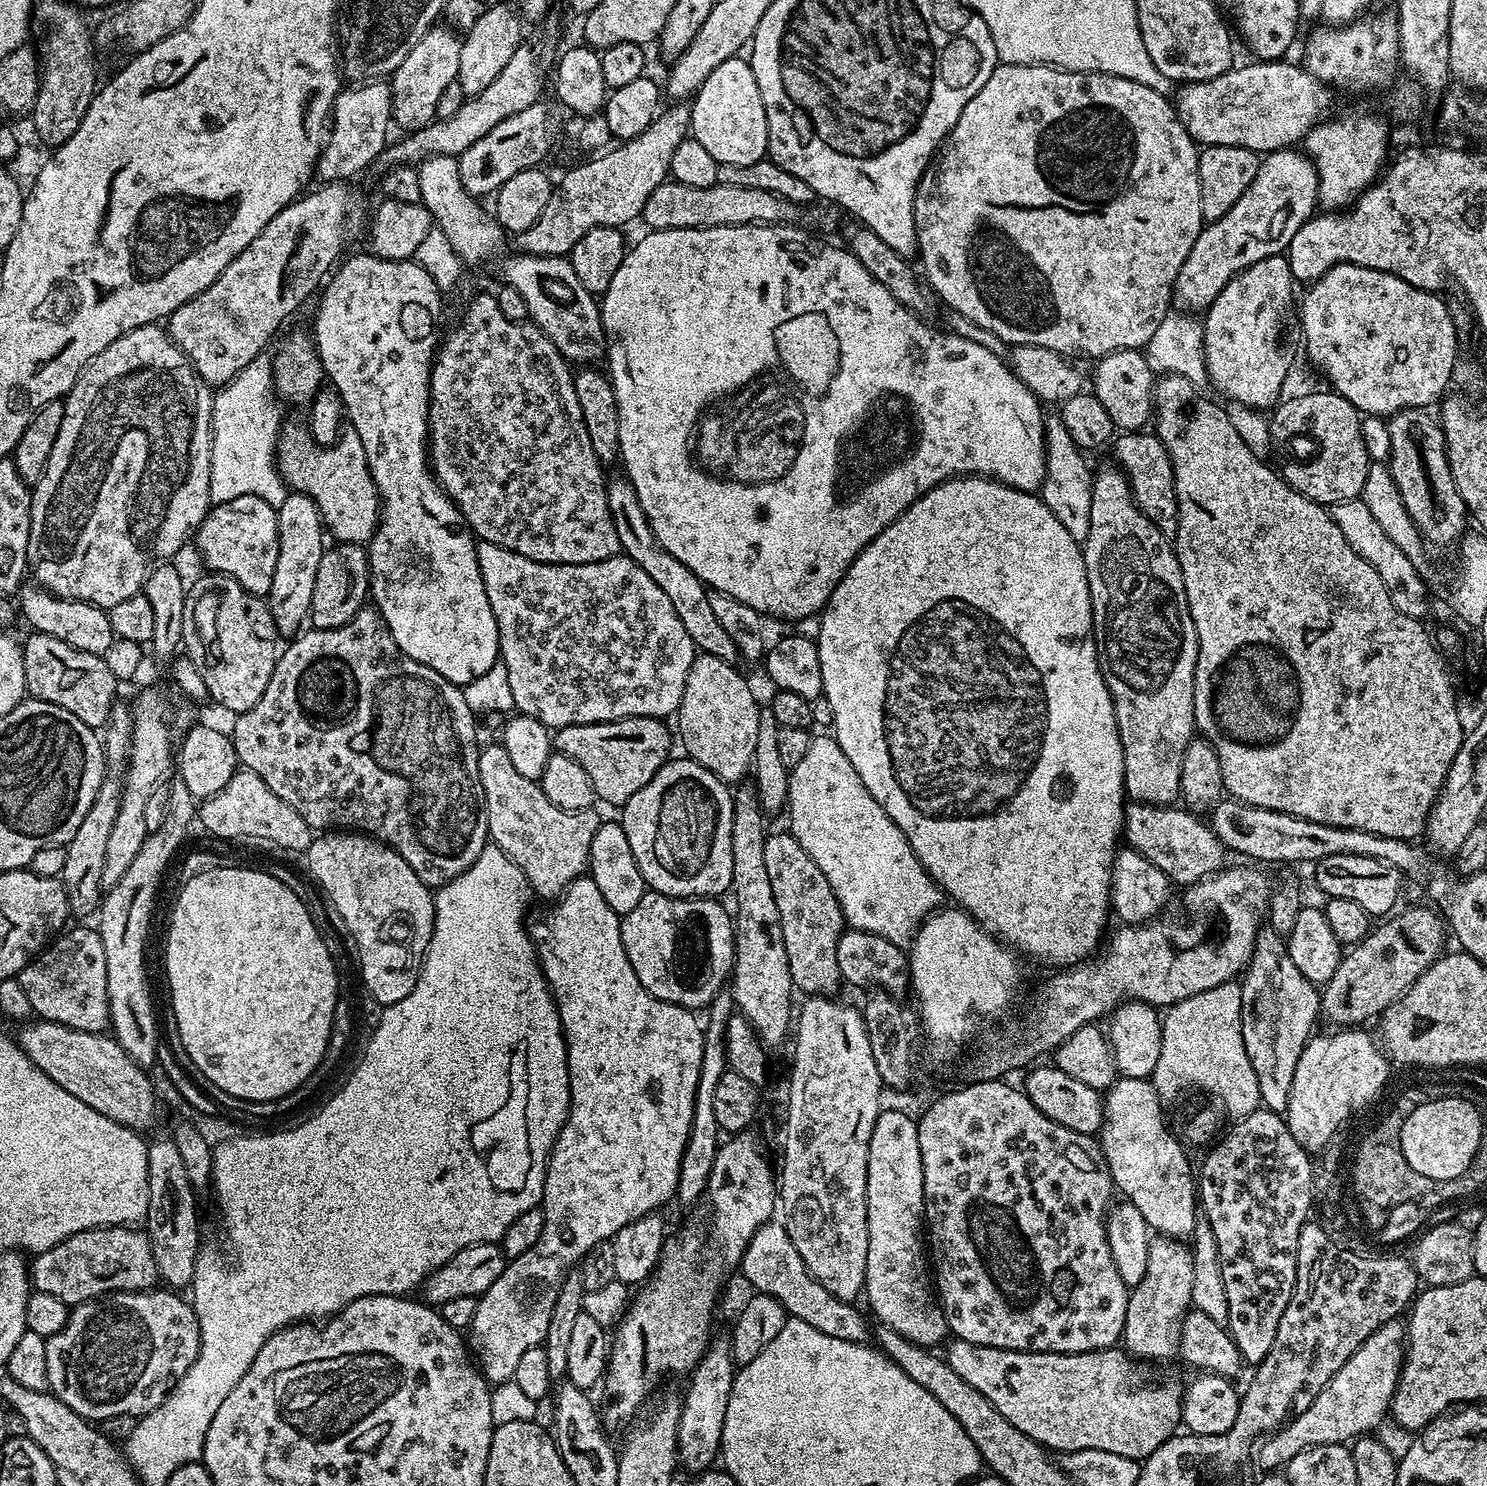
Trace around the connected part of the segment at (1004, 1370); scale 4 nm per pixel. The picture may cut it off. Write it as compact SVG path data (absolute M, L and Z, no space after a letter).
M953 1339L947 1348L946 1359L950 1370L954 1370L963 1381L970 1382L970 1386L974 1386L974 1390L978 1390L978 1394L982 1394L982 1398L989 1400L994 1406L994 1410L998 1410L998 1414L1002 1414L1002 1418L1006 1418L1006 1422L1010 1422L1010 1426L1018 1426L1018 1430L1022 1430L1022 1434L1034 1438L1034 1442L1043 1444L1045 1448L1056 1454L1074 1450L1110 1450L1110 1454L1118 1454L1122 1458L1143 1462L1153 1454L1154 1450L1158 1450L1164 1442L1170 1439L1182 1424L1181 1385L1156 1384L1153 1388L1147 1388L1144 1384L1136 1384L1136 1376L1132 1373L1133 1357L1120 1346L1100 1348L1096 1352L1015 1352L1005 1348L987 1348L981 1344Z

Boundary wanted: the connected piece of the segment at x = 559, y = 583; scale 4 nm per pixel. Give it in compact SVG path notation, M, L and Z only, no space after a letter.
M480 540L476 545L478 554L478 570L482 574L482 582L486 586L486 598L490 598L490 610L494 610L494 618L498 622L500 635L499 659L504 662L509 674L510 689L513 695L515 711L533 716L550 730L574 726L575 724L605 724L611 720L625 720L631 716L655 716L668 718L668 715L679 713L682 694L686 686L686 674L690 674L692 660L698 651L692 643L690 634L686 632L670 599L662 587L650 578L650 574L636 565L625 554L611 556L602 562L586 562L585 564L539 564L517 552L506 550L497 544Z

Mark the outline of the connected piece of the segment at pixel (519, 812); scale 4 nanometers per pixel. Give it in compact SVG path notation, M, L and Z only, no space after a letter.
M503 743L483 745L480 748L480 757L478 758L478 778L482 782L482 790L484 791L484 805L486 806L486 814L488 815L488 838L491 843L498 846L498 850L502 850L502 854L506 854L506 858L510 858L510 862L514 862L514 866L518 866L518 870L522 870L522 874L526 874L529 889L533 893L536 892L542 899L548 900L544 902L552 902L564 895L564 891L572 885L575 880L588 872L588 859L590 858L590 842L594 842L594 834L598 830L598 826L602 822L601 817L595 816L592 808L586 810L558 810L558 806L554 806L554 802L550 802L550 798L546 798L546 794L542 794L539 783L525 778L523 774L518 774L518 770L514 770L514 765L510 763L510 758L506 754Z

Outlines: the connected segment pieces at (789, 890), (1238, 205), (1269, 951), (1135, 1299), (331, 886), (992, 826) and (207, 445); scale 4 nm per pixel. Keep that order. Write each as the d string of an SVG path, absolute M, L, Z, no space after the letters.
M773 831L766 838L766 870L770 873L770 887L774 889L774 902L778 902L778 918L782 922L782 942L786 946L786 958L790 962L790 978L793 989L804 991L808 996L831 993L831 988L842 984L838 968L837 949L839 936L846 929L844 911L840 909L826 874L818 870L818 862L802 850L802 846L792 837L791 831Z
M1281 150L1267 153L1258 166L1258 174L1254 174L1254 182L1222 214L1222 218L1205 223L1204 229L1198 234L1198 242L1194 242L1194 250L1182 262L1182 270L1176 279L1174 304L1177 309L1187 310L1192 314L1200 314L1207 310L1218 298L1218 294L1242 270L1246 270L1254 262L1262 262L1262 258L1270 258L1287 253L1290 238L1302 230L1307 220L1311 220L1318 208L1318 174L1311 159L1300 150Z
M1267 926L1259 929L1256 949L1242 973L1240 989L1242 1042L1246 1046L1246 1058L1250 1058L1250 1066L1254 1066L1254 1078L1258 1078L1261 1105L1269 1112L1287 1113L1298 1058L1302 1058L1302 1050L1320 1016L1320 992L1317 985L1311 984L1302 970L1294 966L1285 937Z
M1153 1235L1149 1242L1149 1258L1145 1278L1131 1289L1126 1306L1126 1322L1122 1344L1137 1361L1176 1360L1180 1351L1180 1323L1192 1308L1194 1290L1194 1262L1191 1247L1183 1239Z
M328 830L320 835L317 835L313 839L306 853L308 872L320 883L320 886L318 885L319 891L326 897L331 911L336 916L338 914L344 919L344 924L348 927L348 932L352 935L353 942L356 943L356 956L360 959L360 976L364 979L364 984L368 987L369 994L380 1003L380 1006L387 1006L398 1002L402 998L406 998L406 994L410 994L410 990L414 990L414 982L418 978L420 967L424 961L424 952L427 950L428 943L432 937L432 923L434 922L434 914L436 913L434 910L433 889L424 884L422 878L418 878L418 874L414 874L414 870L410 870L406 858L399 856L389 844L384 843L382 840L377 840L372 835L355 830Z
M954 476L950 480L943 480L937 488L931 488L922 494L913 504L903 512L898 519L890 522L882 534L878 534L854 558L846 574L838 582L823 609L821 620L821 634L816 645L818 658L822 662L822 682L824 683L823 699L828 700L828 708L836 715L836 729L834 735L838 746L842 746L842 754L850 758L850 766L858 770L858 778L862 778L862 786L874 794L874 802L886 810L886 814L906 834L906 842L914 850L914 854L930 878L940 887L941 893L948 896L953 905L959 906L970 913L974 919L980 921L997 940L1017 953L1025 952L1036 960L1045 960L1048 964L1064 964L1060 966L1075 966L1087 961L1097 951L1096 947L1105 939L1104 927L1108 924L1112 906L1112 859L1116 857L1118 843L1124 830L1124 809L1126 807L1126 793L1124 790L1124 747L1118 734L1118 722L1114 718L1114 702L1110 690L1106 686L1104 676L1100 672L1100 659L1096 653L1096 642L1092 635L1092 599L1090 586L1086 578L1086 566L1081 541L1070 538L1069 532L1062 527L1062 522L1050 514L1039 495L1023 492L1002 484L995 478L986 476Z
M147 324L141 328L130 330L126 334L122 334L122 338L118 338L114 342L110 342L110 346L106 346L106 350L102 350L102 354L98 354L87 366L76 380L74 387L68 391L64 400L64 417L62 418L62 427L58 430L58 438L54 438L54 450L50 450L50 462L46 462L46 474L42 474L42 478L31 489L32 494L32 521L30 522L30 542L28 543L28 568L36 577L35 583L43 588L45 592L52 593L53 596L60 596L63 600L81 600L87 604L96 604L99 608L105 610L118 606L118 602L124 601L126 598L137 595L144 587L144 579L148 577L150 569L153 567L154 561L168 562L173 559L172 555L179 550L184 544L184 539L189 539L190 533L203 522L204 515L207 514L210 501L210 462L212 461L212 397L213 389L204 383L204 380L194 370L194 366L186 358L186 354L182 354L182 350L176 346L176 343L168 337L167 331L163 327L156 324Z

